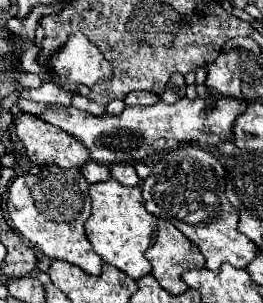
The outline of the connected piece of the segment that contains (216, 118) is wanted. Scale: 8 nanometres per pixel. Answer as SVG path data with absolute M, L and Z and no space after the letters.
M208 95L196 97L194 101L182 97L174 105L166 105L158 101L152 107L128 107L122 115L108 115L108 113L90 115L86 111L78 111L76 107L36 103L30 99L18 99L16 103L16 107L22 113L30 113L80 139L88 147L90 159L102 165L116 165L116 163L134 165L134 161L140 161L150 153L158 153L162 149L188 143L188 141L200 147L232 141L232 121L238 117L240 111L244 111L244 105L240 105L240 101L228 101L228 97L220 97L220 101L216 101L216 109L206 117L202 117L206 105L208 105Z

